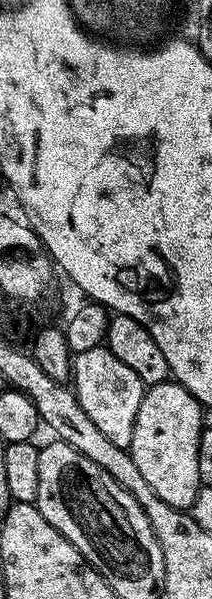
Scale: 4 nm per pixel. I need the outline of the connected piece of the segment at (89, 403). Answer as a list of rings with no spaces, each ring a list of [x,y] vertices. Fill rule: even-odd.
[[[104,345],[88,349],[88,353],[74,355],[72,359],[72,390],[80,409],[93,421],[115,445],[129,448],[132,429],[136,425],[136,413],[140,413],[140,401],[144,385],[116,353]]]

